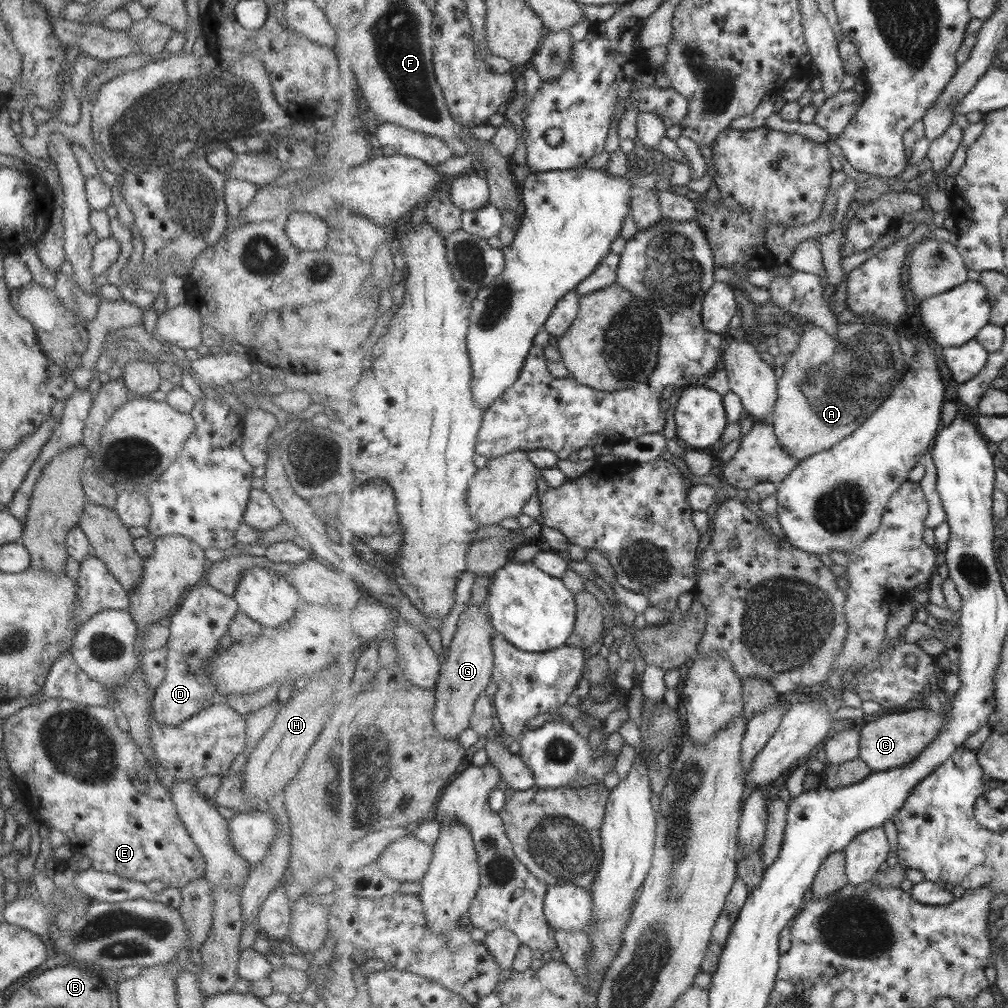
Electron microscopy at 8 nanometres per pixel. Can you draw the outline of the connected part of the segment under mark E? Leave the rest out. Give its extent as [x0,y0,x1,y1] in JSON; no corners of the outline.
[2,698,205,888]

